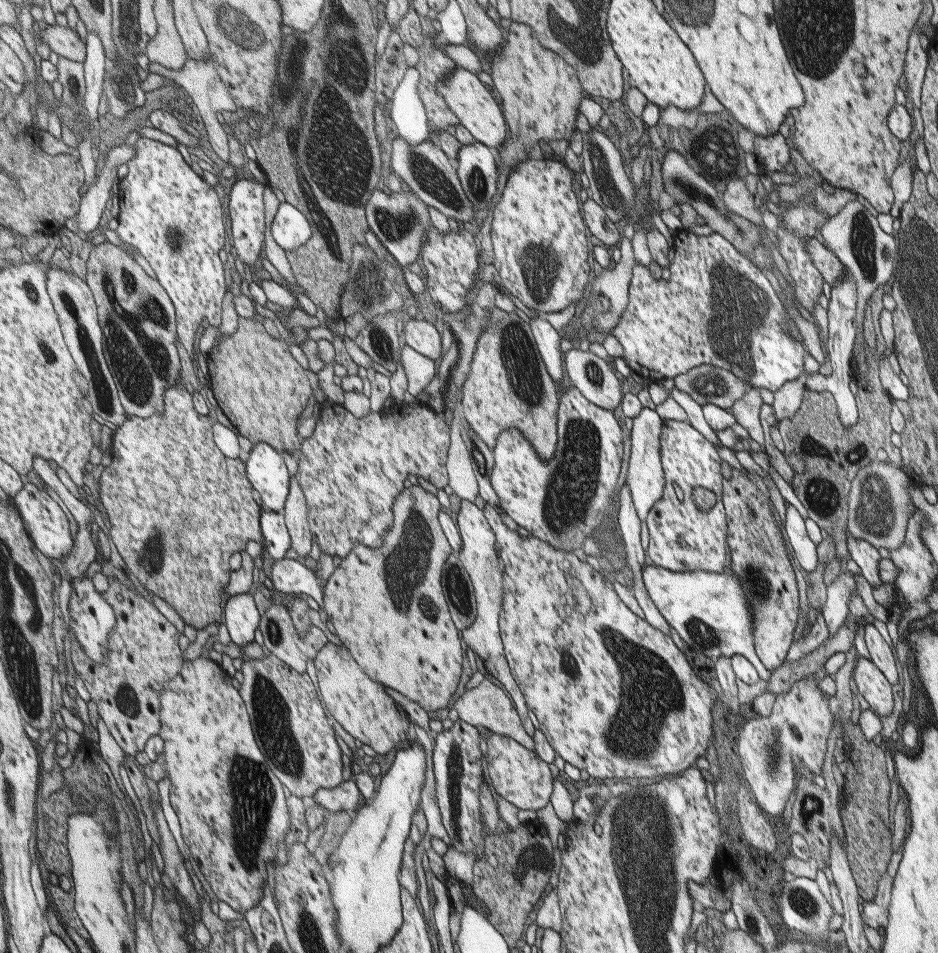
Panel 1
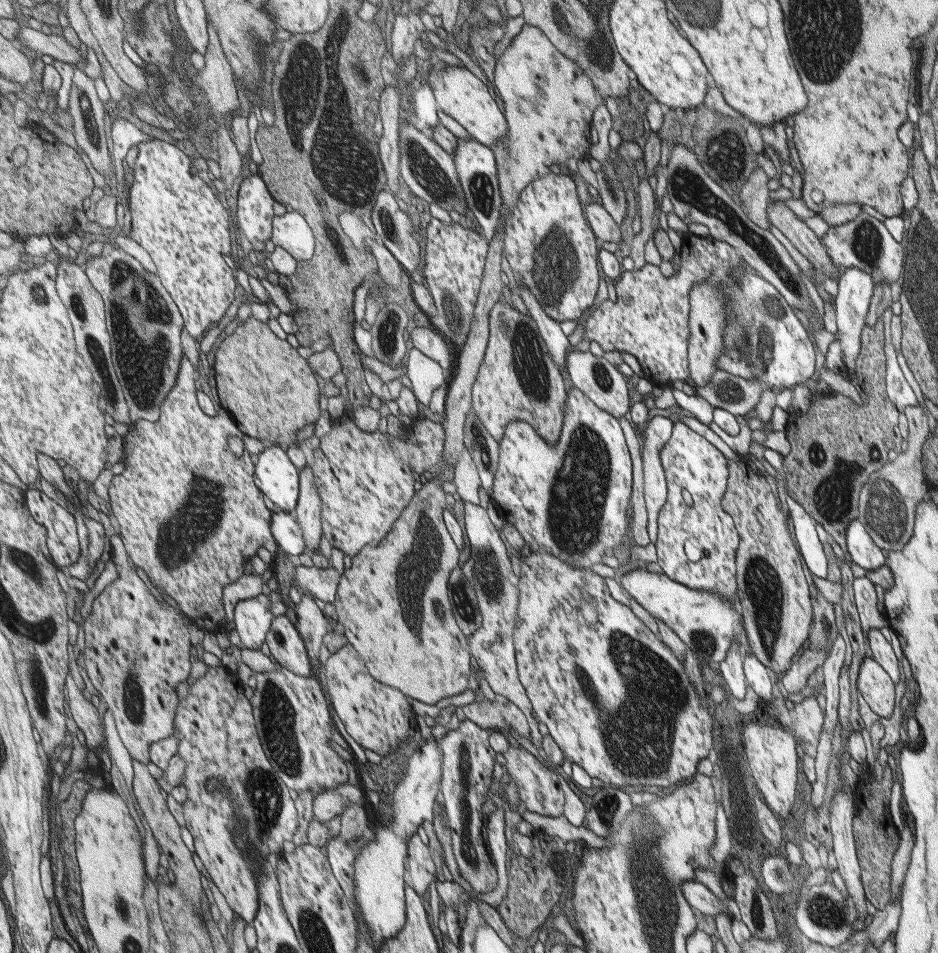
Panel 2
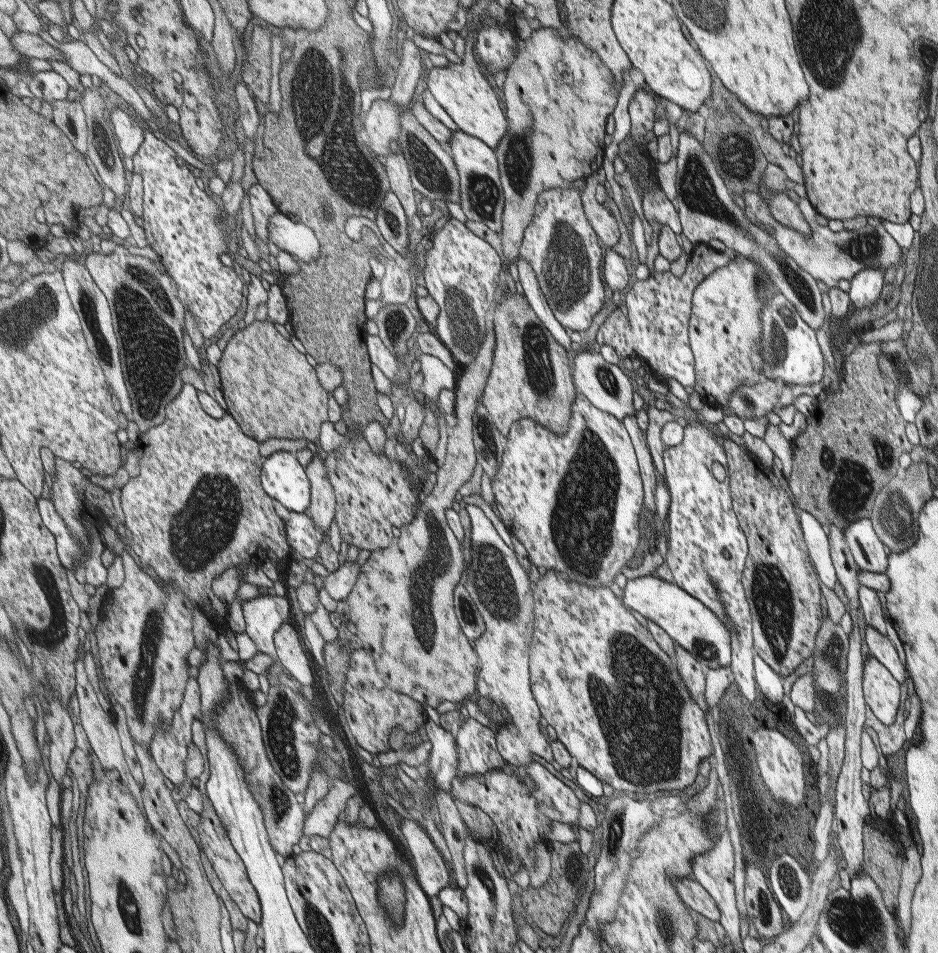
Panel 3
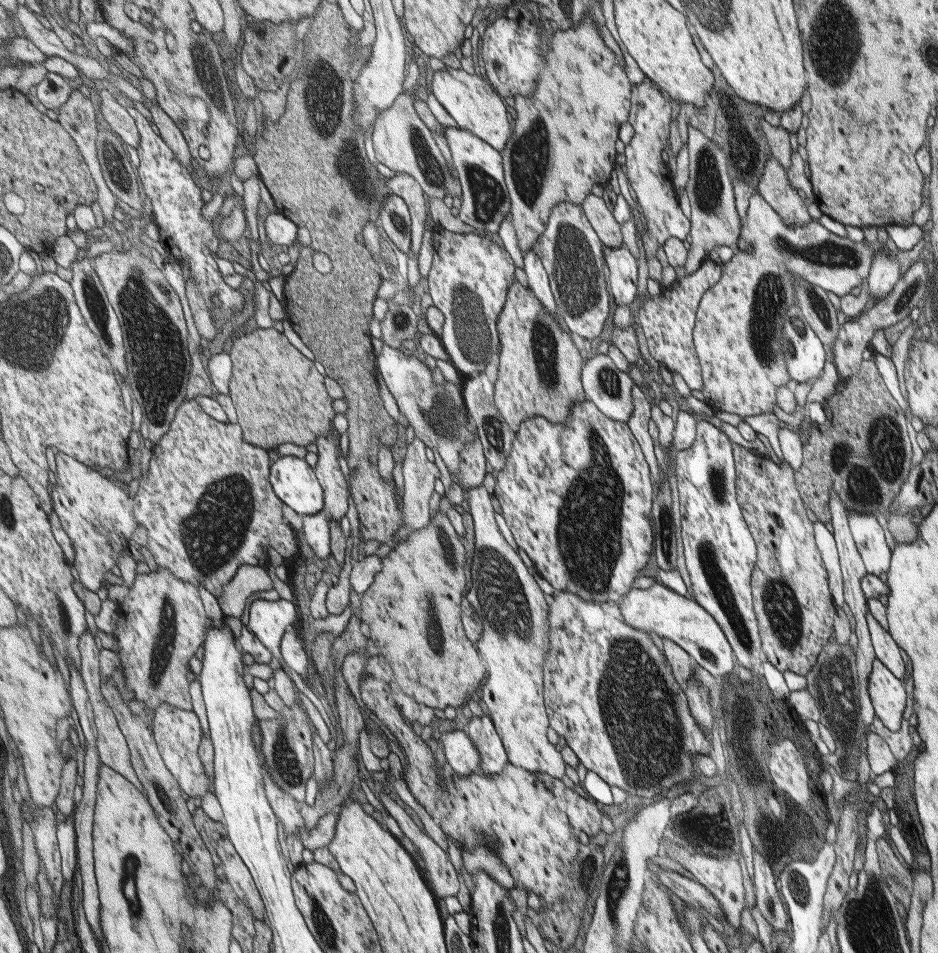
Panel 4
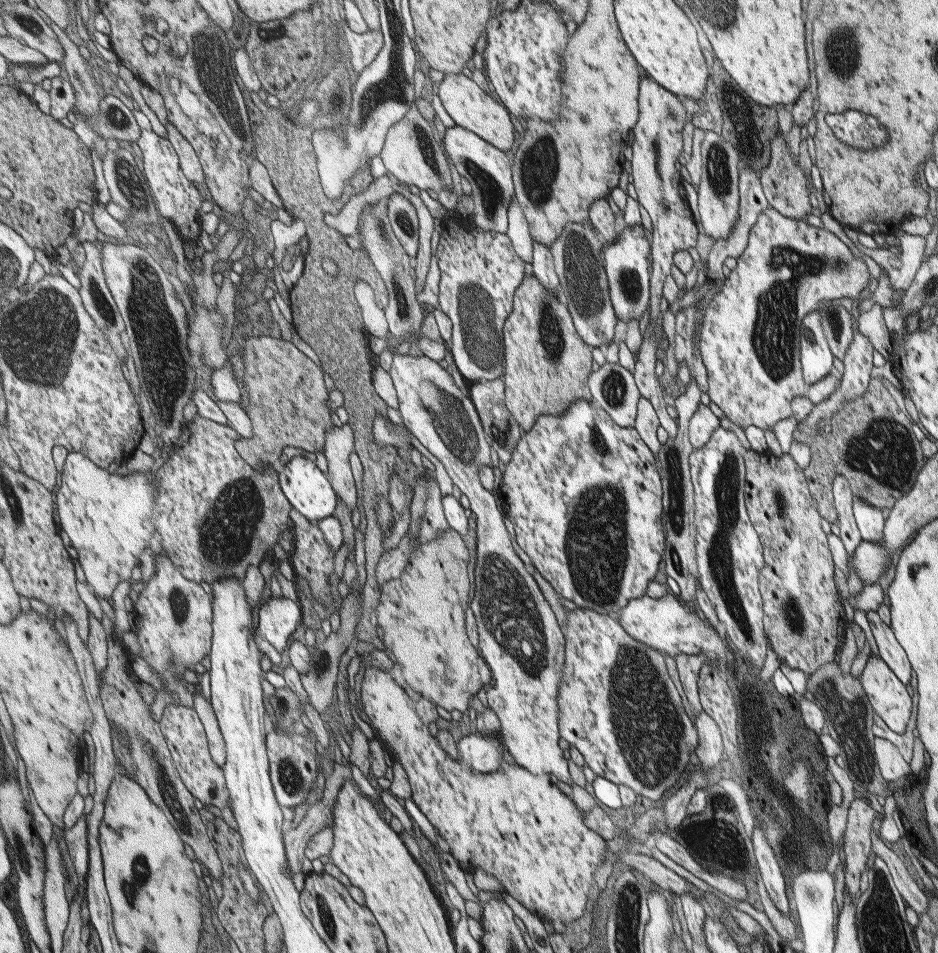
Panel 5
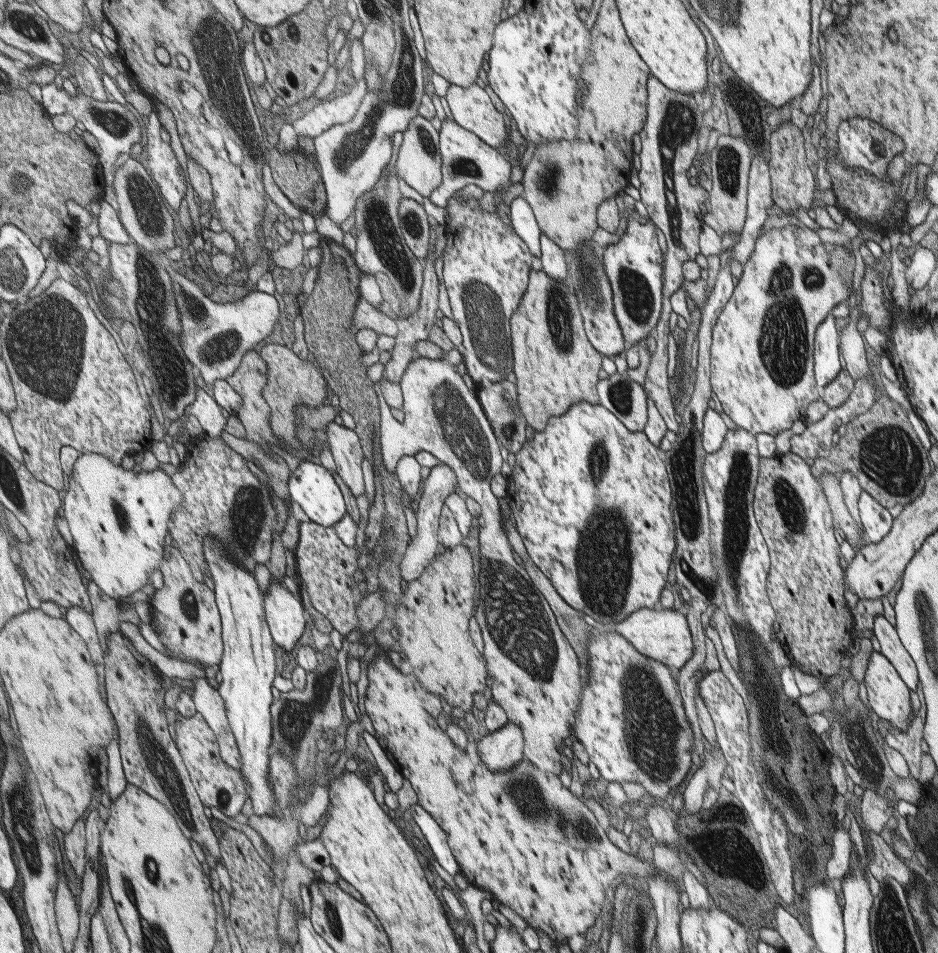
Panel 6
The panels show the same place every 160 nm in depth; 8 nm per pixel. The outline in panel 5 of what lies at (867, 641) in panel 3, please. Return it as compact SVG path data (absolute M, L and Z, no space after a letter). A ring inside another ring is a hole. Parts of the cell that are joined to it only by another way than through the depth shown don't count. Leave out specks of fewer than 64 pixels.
M875 611L867 613L866 618L878 650L877 656L882 658L893 670L893 674L907 685L909 676L911 676L911 668L909 668L909 662L905 658L905 652L897 644L890 630L890 626L879 619Z

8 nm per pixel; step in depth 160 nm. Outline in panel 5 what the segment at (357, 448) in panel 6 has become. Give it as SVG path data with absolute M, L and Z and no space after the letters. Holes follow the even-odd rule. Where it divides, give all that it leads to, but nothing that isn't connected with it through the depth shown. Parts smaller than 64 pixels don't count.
M333 426L326 437L323 450L328 462L328 478L338 497L352 510L357 508L357 484L351 468L351 454L355 452L355 436L351 426Z

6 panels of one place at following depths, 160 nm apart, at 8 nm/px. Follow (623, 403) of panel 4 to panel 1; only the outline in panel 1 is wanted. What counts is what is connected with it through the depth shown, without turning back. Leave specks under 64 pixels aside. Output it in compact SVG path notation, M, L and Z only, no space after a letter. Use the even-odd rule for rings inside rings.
M572 348L562 356L565 374L583 398L617 414L622 397L621 383L607 362L582 348Z

